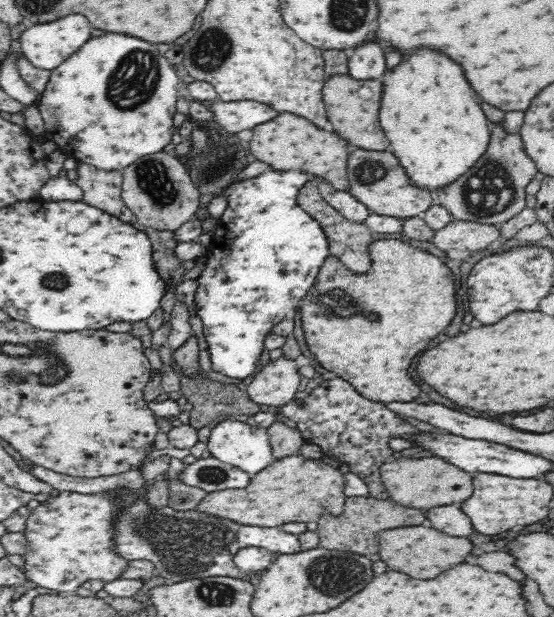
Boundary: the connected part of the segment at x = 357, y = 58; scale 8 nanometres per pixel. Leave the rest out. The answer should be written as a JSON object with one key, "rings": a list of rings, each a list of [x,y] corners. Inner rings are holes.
{"rings":[[[366,41],[355,47],[348,60],[348,73],[355,80],[383,80],[385,68],[385,48],[377,42]]]}

